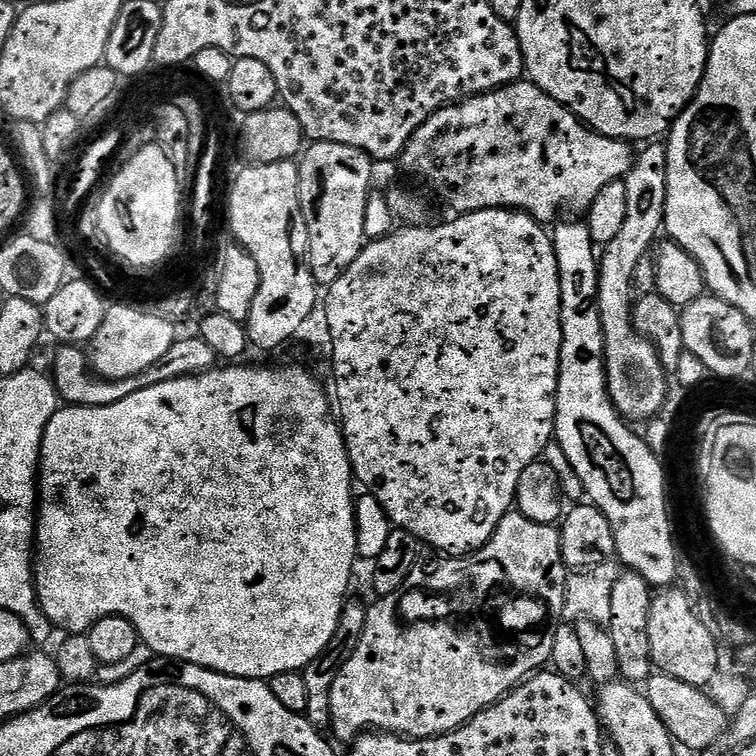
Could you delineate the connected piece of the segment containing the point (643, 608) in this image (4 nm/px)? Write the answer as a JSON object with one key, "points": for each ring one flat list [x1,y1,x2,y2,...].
{"points":[[624,570,621,571,620,577,614,585,611,597,610,622,606,629,611,641,614,642,621,679,636,686,647,683,654,672,652,655,650,654,650,606,653,595,654,589,651,584,646,582,646,578,642,578,634,571]]}

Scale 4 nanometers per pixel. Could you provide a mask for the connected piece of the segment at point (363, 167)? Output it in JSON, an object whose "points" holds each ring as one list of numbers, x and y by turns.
{"points":[[338,142,309,143,299,157,300,165,300,205,308,227,308,265,314,274,317,285,333,284,358,258,365,246,364,231,366,230,366,202,374,190,372,184,372,167,374,161,362,150,354,146,342,146]]}

